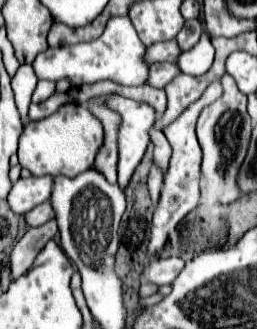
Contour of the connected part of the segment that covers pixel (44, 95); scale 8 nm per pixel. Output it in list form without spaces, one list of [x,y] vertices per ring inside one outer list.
[[[40,80],[32,94],[31,101],[34,103],[40,103],[48,99],[52,94],[56,94],[56,82]]]

